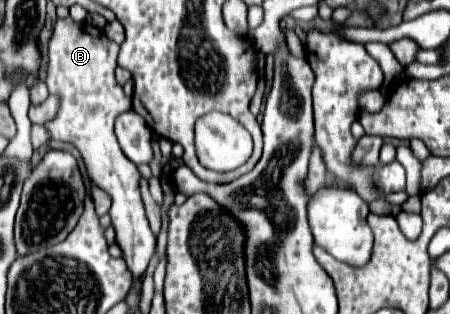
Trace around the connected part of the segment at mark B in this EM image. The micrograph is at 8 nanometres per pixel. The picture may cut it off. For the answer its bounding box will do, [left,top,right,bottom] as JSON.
[45,17,155,285]

